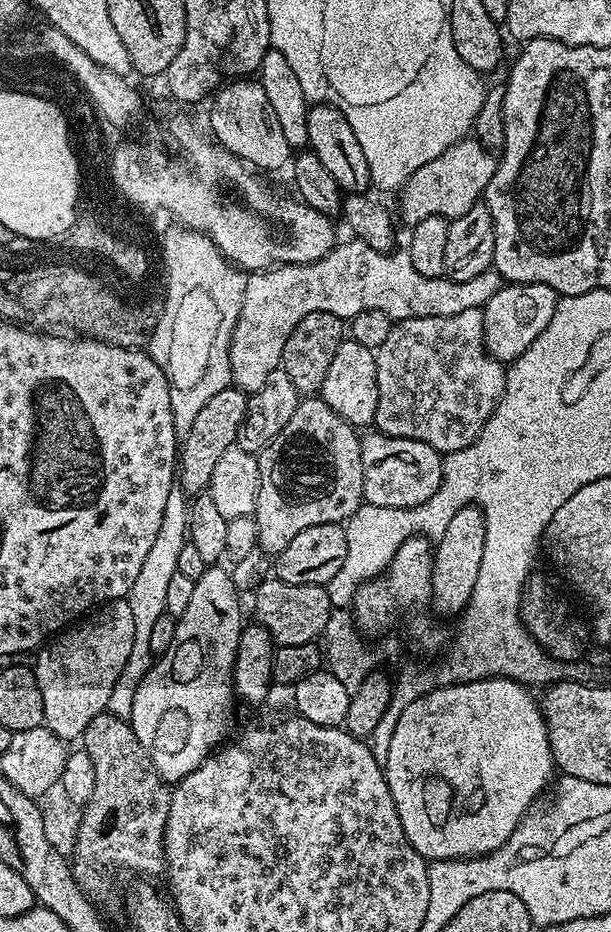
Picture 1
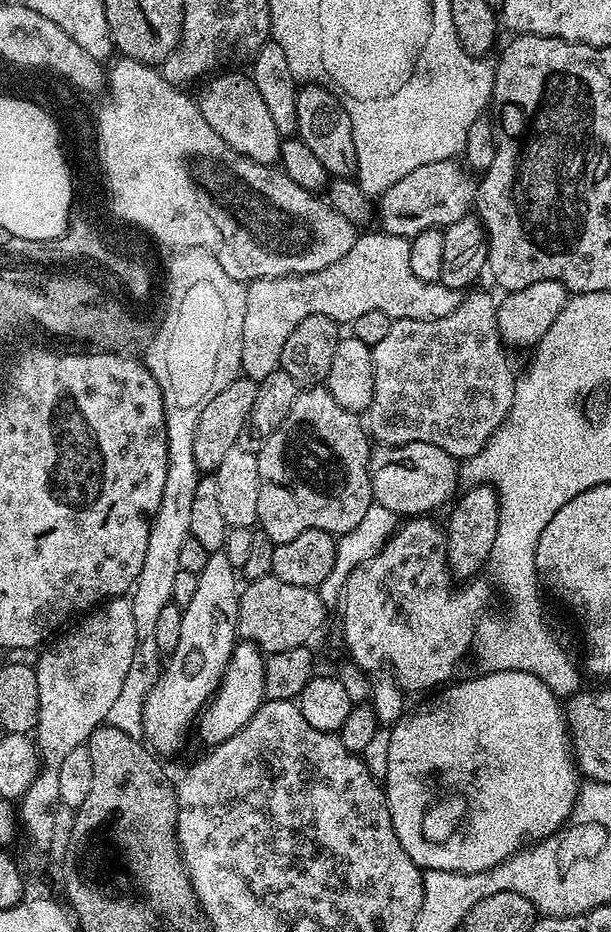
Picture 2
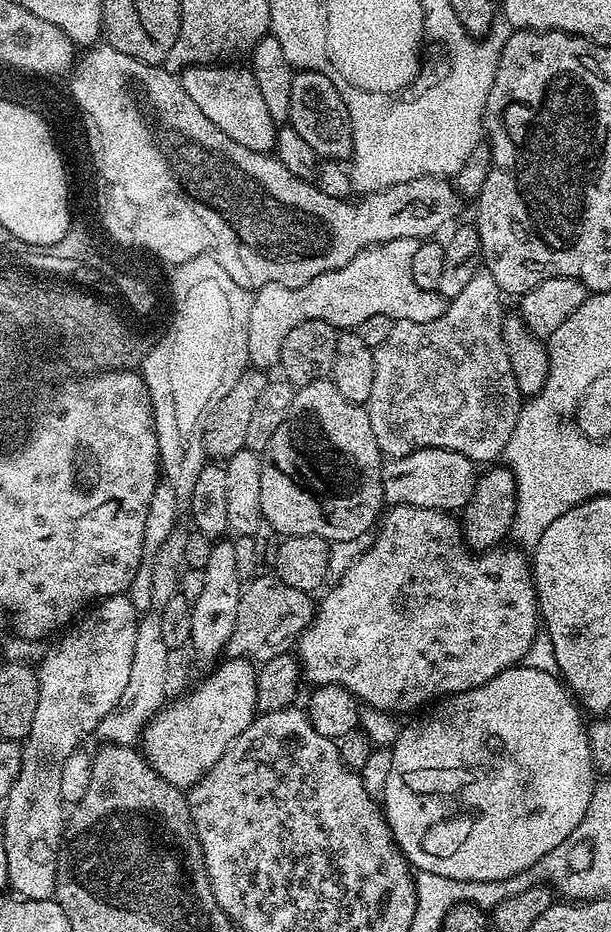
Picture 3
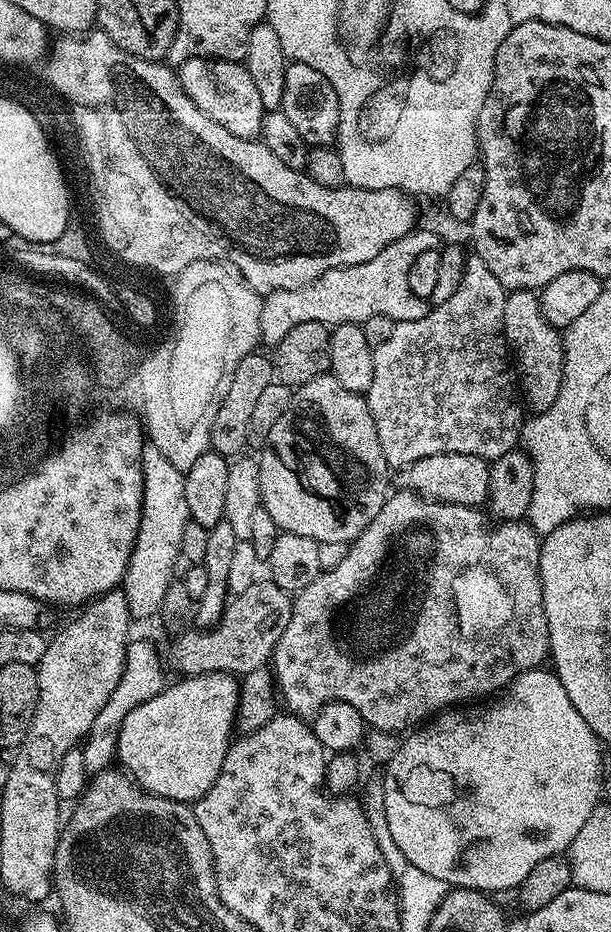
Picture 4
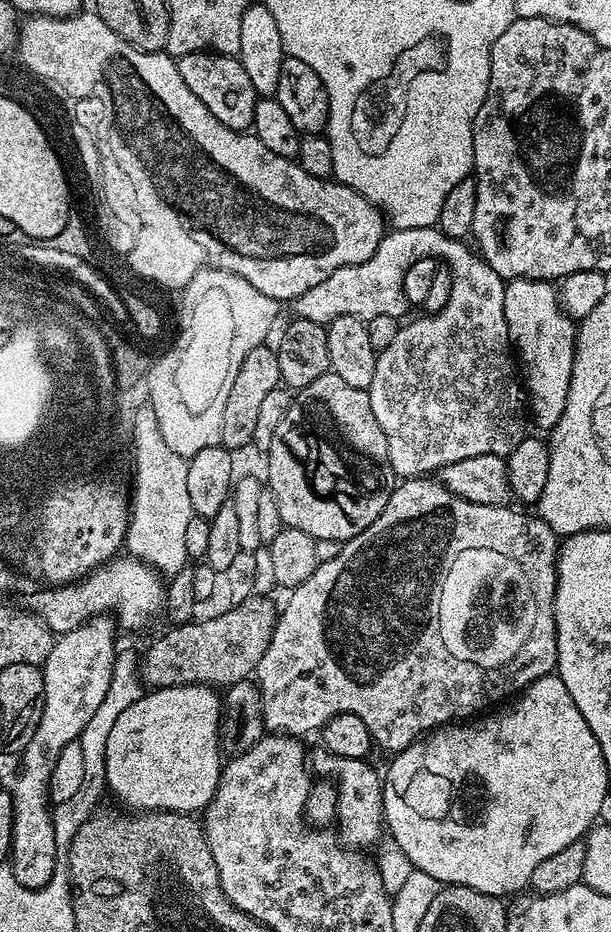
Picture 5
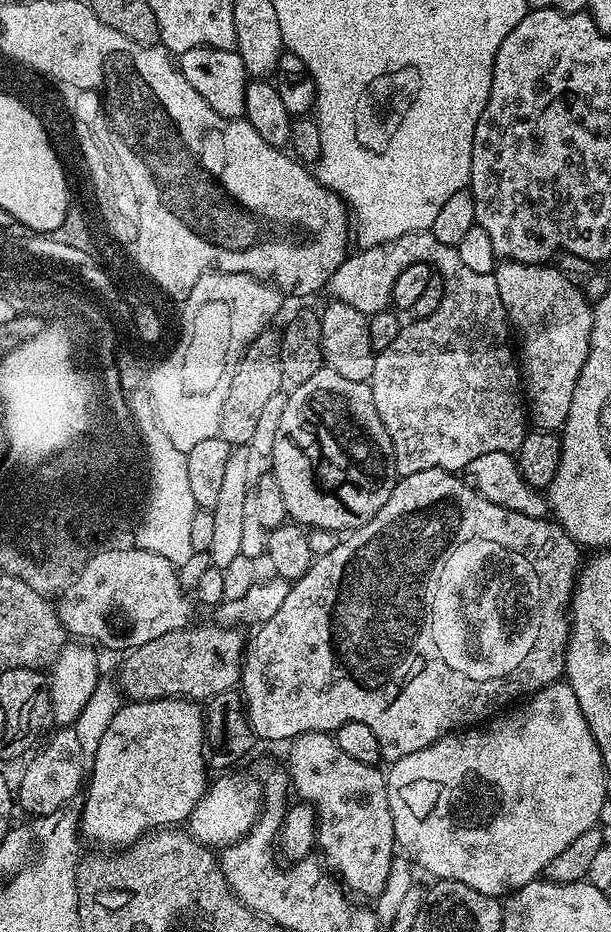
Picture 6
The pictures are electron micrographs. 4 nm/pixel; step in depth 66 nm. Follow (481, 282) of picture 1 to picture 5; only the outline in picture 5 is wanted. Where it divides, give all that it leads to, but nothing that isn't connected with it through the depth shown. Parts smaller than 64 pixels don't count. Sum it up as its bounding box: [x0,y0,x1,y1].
[294,234,410,325]

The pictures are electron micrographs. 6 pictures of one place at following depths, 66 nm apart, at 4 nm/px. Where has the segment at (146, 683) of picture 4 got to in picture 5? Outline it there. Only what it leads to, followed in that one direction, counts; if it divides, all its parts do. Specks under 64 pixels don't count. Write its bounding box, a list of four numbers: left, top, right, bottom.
[51,654,141,850]

